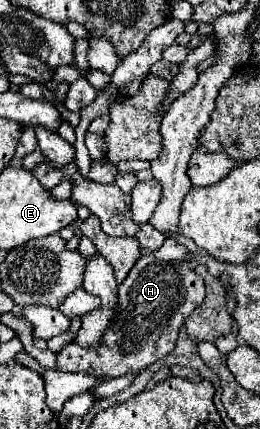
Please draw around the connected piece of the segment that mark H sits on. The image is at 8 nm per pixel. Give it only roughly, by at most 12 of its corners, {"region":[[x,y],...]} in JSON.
{"region":[[141,257],[101,345],[57,369],[121,377],[175,349],[205,299],[187,261]]}

